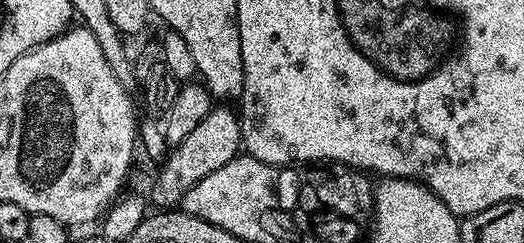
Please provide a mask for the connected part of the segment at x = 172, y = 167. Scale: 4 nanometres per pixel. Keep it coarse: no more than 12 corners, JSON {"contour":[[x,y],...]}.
{"contour":[[215,106],[168,151],[150,199],[176,207],[241,152],[241,120]]}

